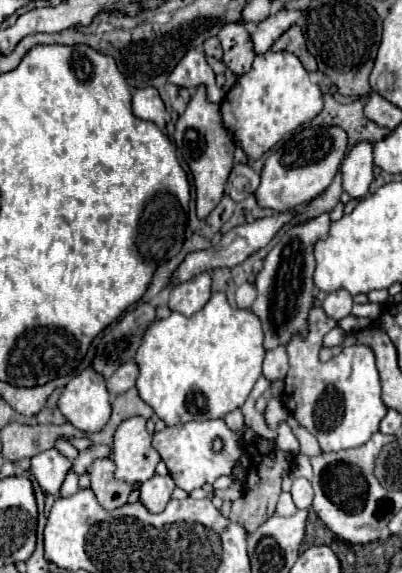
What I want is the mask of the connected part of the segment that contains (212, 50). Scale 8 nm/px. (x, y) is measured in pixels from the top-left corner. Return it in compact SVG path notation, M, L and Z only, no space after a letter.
M212 36L212 38L208 38L208 40L204 42L204 52L206 52L206 56L222 58L222 46L220 46L220 42L218 42L216 36Z

